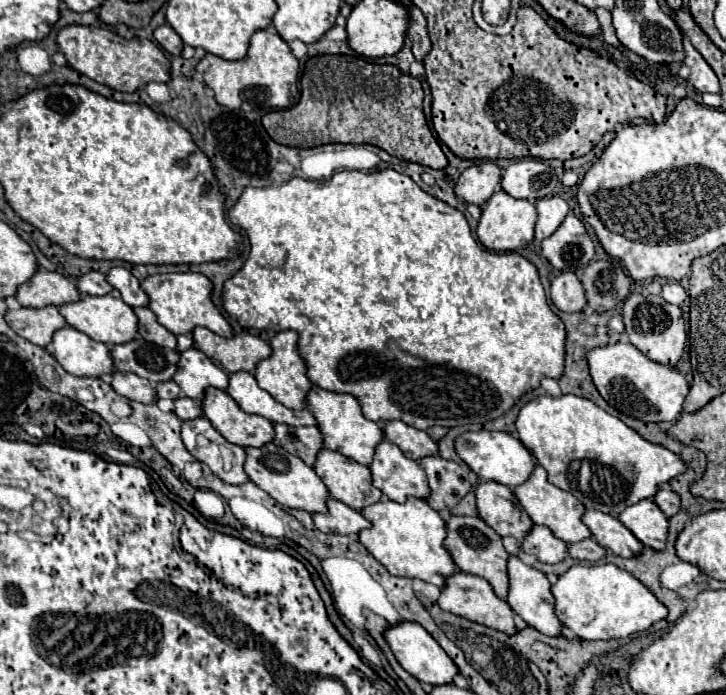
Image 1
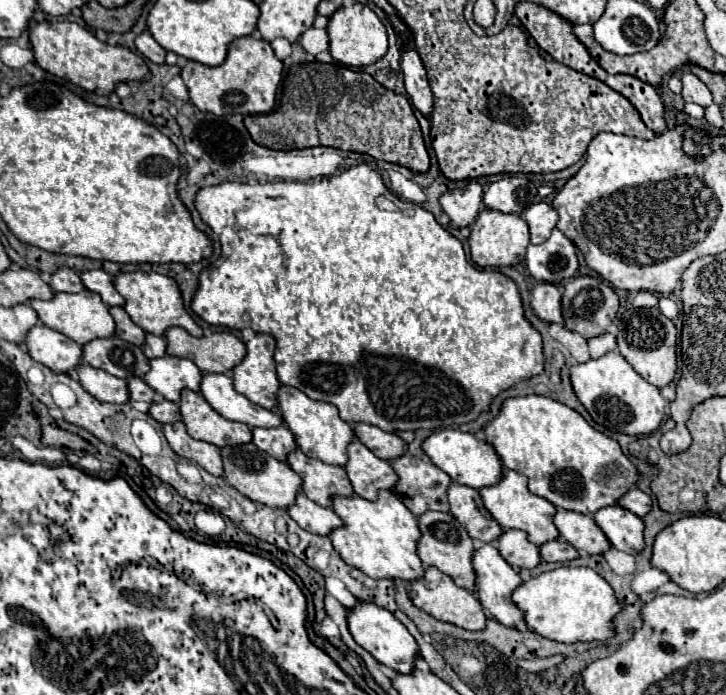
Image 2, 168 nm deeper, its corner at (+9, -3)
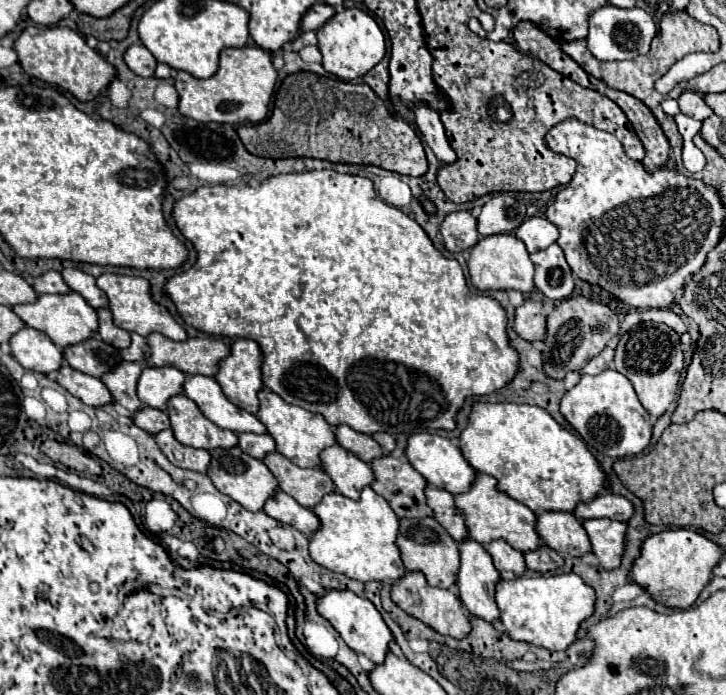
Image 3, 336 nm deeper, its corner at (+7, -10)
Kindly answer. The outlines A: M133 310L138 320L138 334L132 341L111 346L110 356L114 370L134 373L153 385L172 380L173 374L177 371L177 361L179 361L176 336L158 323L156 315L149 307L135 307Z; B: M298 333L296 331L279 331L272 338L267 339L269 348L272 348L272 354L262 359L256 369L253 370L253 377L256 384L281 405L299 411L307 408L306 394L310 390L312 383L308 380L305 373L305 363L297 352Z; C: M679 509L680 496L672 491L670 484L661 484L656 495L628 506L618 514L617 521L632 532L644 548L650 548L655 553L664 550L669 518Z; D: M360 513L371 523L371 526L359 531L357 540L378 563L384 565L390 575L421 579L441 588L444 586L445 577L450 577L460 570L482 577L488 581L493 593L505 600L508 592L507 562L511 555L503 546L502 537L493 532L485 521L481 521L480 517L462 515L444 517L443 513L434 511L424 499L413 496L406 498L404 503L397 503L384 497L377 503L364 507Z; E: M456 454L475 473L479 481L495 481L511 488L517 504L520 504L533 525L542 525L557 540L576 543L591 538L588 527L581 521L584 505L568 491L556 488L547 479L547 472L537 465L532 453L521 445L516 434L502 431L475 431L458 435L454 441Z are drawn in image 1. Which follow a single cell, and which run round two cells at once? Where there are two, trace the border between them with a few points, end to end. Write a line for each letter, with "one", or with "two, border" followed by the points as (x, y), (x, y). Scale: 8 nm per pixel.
A: two, border (138, 334), (153, 344), (176, 350)
B: one
C: two, border (651, 499), (659, 509), (668, 518)
D: two, border (445, 517), (445, 537), (442, 544), (457, 569)
E: two, border (536, 463), (528, 476), (521, 483), (511, 488)

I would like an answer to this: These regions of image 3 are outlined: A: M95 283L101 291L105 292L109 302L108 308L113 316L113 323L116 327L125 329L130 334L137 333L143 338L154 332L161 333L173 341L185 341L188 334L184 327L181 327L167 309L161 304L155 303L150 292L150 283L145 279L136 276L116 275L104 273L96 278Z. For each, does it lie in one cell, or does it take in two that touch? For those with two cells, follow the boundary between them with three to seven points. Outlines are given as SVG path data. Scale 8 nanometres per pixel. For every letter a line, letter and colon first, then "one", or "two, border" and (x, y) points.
A: one

